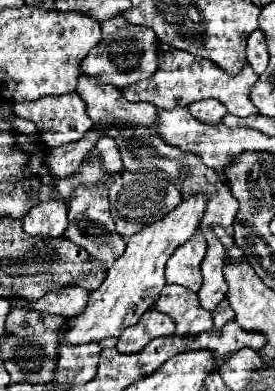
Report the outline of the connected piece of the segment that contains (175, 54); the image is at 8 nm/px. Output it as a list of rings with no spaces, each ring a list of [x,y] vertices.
[[[161,47],[159,69],[155,71],[155,75],[145,81],[127,85],[123,89],[123,97],[131,103],[147,101],[147,103],[161,107],[161,109],[173,109],[179,105],[185,107],[185,105],[191,105],[201,99],[217,99],[227,107],[227,113],[231,113],[235,117],[249,117],[249,115],[257,113],[255,105],[249,99],[249,89],[255,85],[257,79],[259,77],[253,73],[253,69],[249,65],[245,65],[241,75],[231,77],[227,73],[221,73],[221,69],[217,65],[213,65],[213,61],[201,59],[201,57],[191,55],[187,51],[181,51],[181,49]]]

